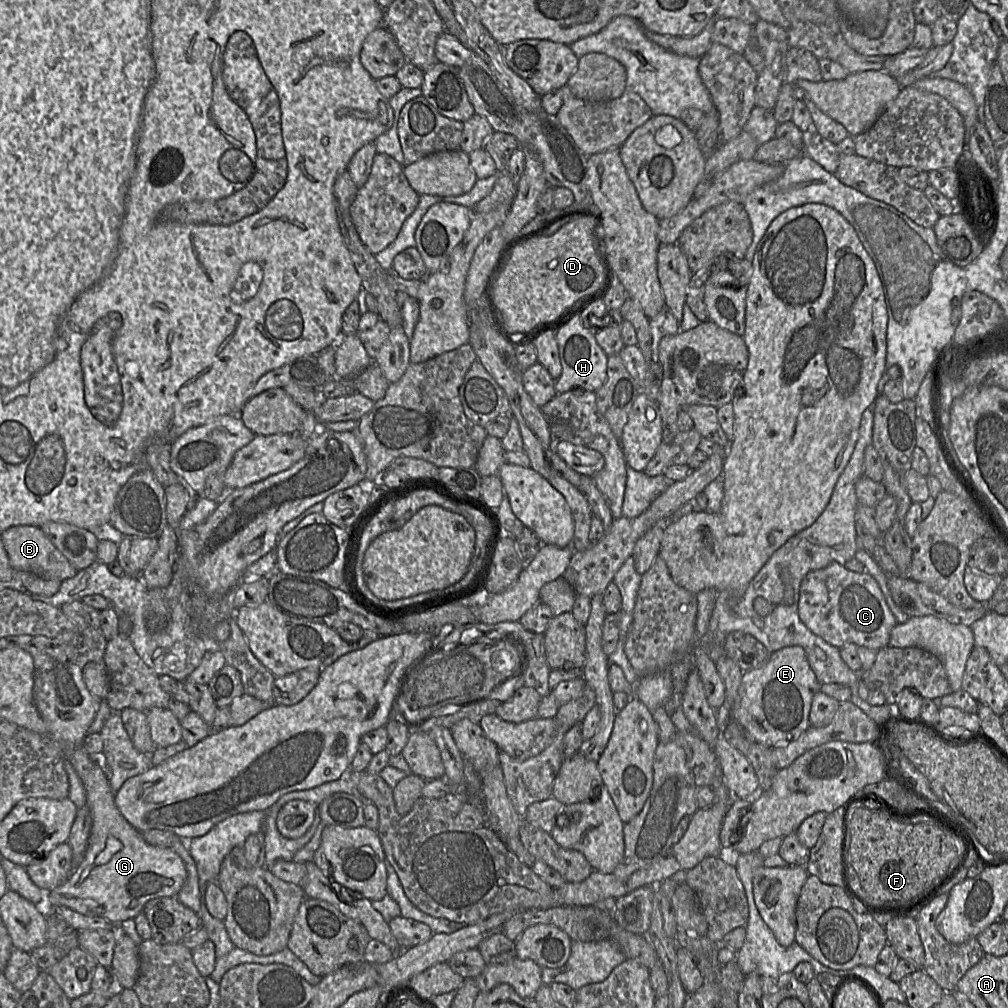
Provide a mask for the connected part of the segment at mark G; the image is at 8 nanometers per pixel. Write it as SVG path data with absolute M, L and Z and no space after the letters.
M60 743L66 760L71 763L84 785L92 827L82 861L73 868L62 885L47 892L49 902L118 925L138 916L152 899L177 896L187 879L182 858L170 848L147 843L141 832L123 817L115 805L106 774L82 745Z

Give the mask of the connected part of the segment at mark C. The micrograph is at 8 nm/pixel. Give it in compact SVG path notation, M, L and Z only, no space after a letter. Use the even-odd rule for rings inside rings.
M838 562L807 573L800 585L798 615L813 634L837 648L855 644L878 651L889 644L890 631L897 623L877 581L867 572L850 571Z

